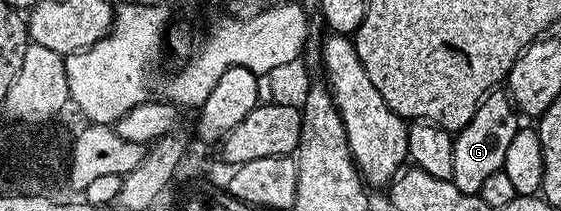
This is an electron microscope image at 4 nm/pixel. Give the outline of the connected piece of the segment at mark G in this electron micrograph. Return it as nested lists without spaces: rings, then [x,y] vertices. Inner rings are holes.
[[[495,89],[479,103],[472,121],[464,125],[454,135],[454,152],[452,153],[452,181],[456,189],[469,195],[477,195],[480,185],[492,173],[502,170],[504,156],[508,154],[508,145],[520,129],[519,112],[510,101],[505,90]]]

